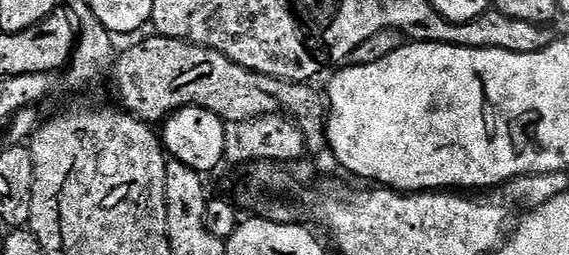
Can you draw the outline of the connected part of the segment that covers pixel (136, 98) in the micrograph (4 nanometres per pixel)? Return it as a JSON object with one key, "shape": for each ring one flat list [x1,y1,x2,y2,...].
{"shape":[[150,34,147,40,134,44,117,53,116,63,112,69,114,84,118,87,118,96,122,99,121,107,131,116,147,122,165,121,171,112,177,112,180,108,203,108,212,110,227,124,242,122,244,120,258,119,261,116,285,114,292,118,299,131,303,133,307,141,312,142,326,131,326,117,328,104,323,93,318,92,309,83,294,83,292,81,277,80,264,74,245,69,244,66,232,62,231,58,214,49,202,48,200,45,191,44,188,40,173,40,157,34]]}

